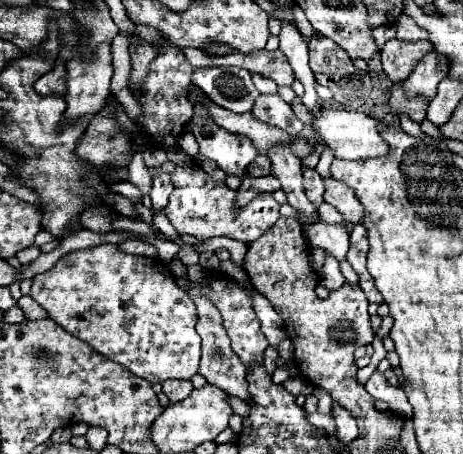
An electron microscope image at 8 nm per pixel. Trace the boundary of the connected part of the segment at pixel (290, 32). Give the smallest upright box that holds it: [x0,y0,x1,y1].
[279,20,319,110]

